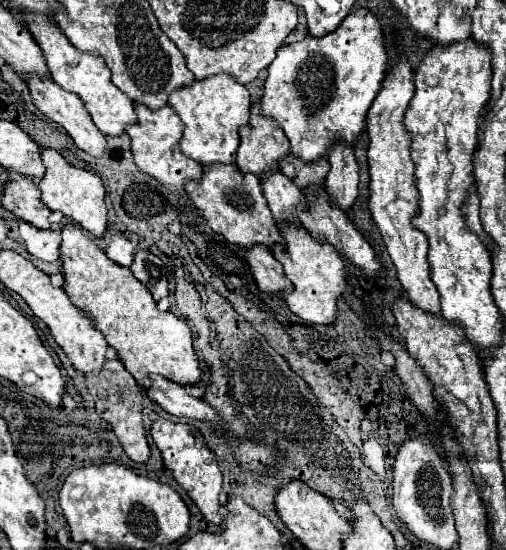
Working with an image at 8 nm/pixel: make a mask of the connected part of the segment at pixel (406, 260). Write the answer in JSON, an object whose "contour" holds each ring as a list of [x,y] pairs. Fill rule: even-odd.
{"contour":[[[397,48],[397,62],[393,64],[391,72],[385,76],[377,98],[373,100],[369,114],[367,114],[367,134],[369,134],[369,210],[373,214],[375,224],[381,230],[383,242],[389,250],[389,256],[397,268],[397,278],[401,280],[409,300],[415,306],[421,306],[427,312],[439,314],[439,292],[429,278],[429,262],[427,262],[427,238],[411,226],[413,216],[417,214],[417,188],[413,176],[413,162],[409,158],[409,136],[403,128],[403,114],[407,104],[415,92],[413,86],[413,70],[409,60],[403,56],[403,48]]]}

